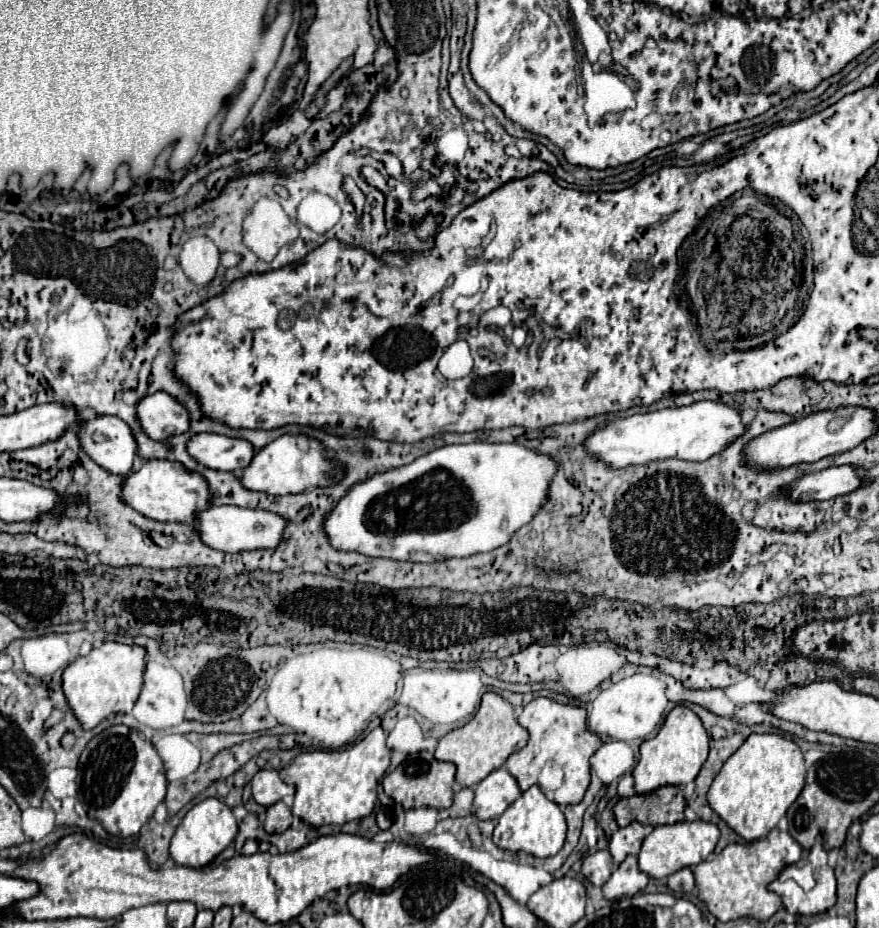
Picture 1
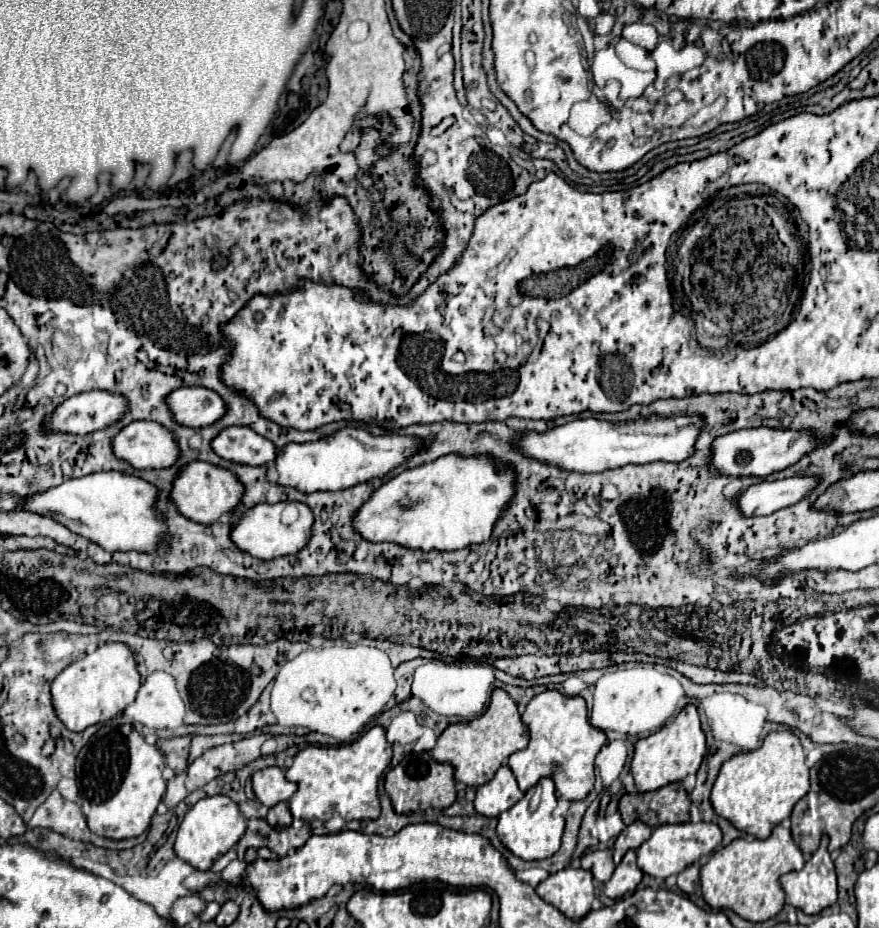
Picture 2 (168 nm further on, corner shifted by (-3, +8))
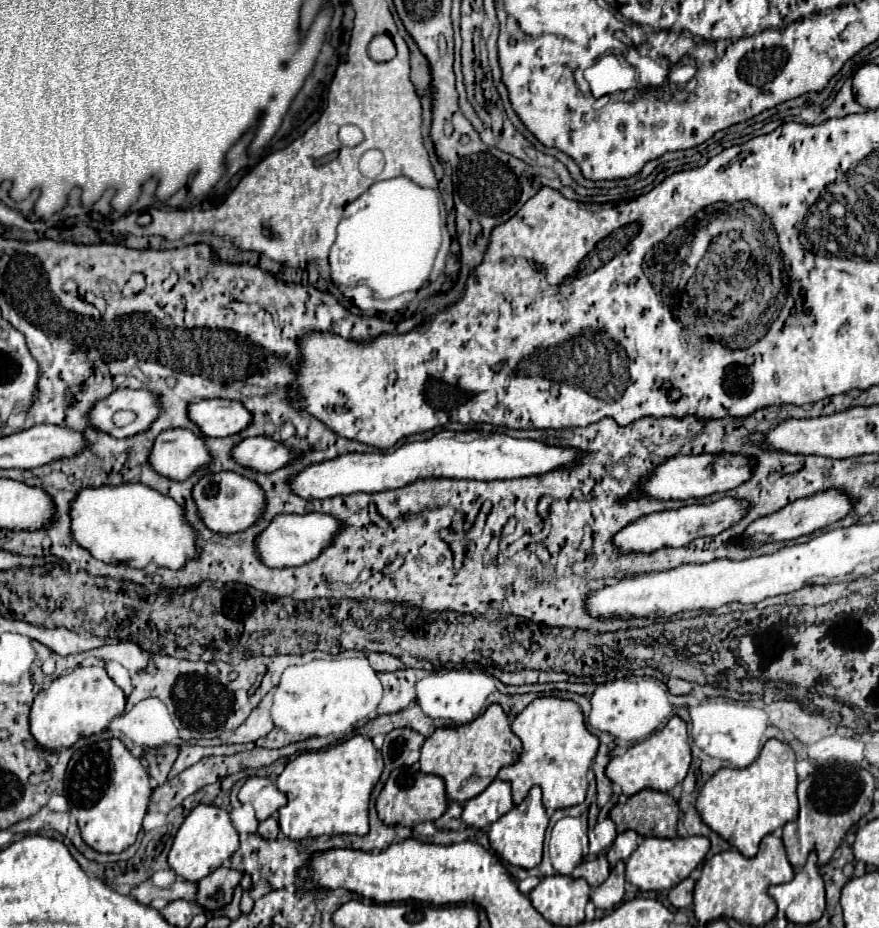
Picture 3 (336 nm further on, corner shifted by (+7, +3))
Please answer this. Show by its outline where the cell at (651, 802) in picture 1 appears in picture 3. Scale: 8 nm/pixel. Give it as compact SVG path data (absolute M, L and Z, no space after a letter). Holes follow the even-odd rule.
M644 789L636 795L632 795L626 803L618 803L610 811L610 819L616 823L618 833L632 829L642 837L668 837L668 839L674 839L676 837L676 823L678 823L678 803L668 793Z

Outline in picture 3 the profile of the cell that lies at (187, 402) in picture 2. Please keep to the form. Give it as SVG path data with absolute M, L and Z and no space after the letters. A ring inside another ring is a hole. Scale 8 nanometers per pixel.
M204 399L190 403L188 415L206 437L236 435L252 423L252 413L244 407L244 403L226 399Z

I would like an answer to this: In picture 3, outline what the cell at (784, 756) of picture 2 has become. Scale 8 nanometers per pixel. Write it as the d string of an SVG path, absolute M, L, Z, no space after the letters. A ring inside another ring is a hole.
M778 739L766 741L760 757L746 769L726 767L708 779L696 801L700 819L744 857L754 857L764 835L784 827L784 823L796 819L798 815L798 779L794 765L794 751L788 743Z

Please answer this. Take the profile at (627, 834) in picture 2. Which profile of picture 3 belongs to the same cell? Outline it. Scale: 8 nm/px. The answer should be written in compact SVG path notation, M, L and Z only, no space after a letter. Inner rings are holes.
M624 831L624 833L620 833L616 837L616 841L612 843L610 851L608 851L610 865L614 867L616 861L626 861L632 855L632 851L638 847L638 843L640 843L640 837L638 837L636 831Z

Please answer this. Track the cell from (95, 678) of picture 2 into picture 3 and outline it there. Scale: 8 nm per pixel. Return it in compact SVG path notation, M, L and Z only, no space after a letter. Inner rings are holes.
M76 667L72 673L54 679L48 689L44 689L36 695L34 705L30 709L30 731L32 731L32 737L36 739L36 743L44 749L50 749L50 751L58 751L62 747L68 749L78 741L78 735L90 737L90 735L104 731L114 717L124 713L124 703L126 703L126 697L122 693L122 689L116 687L116 683L106 675L106 671L102 667Z

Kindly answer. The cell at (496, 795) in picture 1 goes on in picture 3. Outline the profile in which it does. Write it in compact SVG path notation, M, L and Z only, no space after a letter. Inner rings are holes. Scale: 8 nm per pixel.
M494 779L486 791L482 791L478 797L464 803L462 821L470 827L486 827L494 821L498 821L502 815L506 815L514 807L510 785L506 781Z

